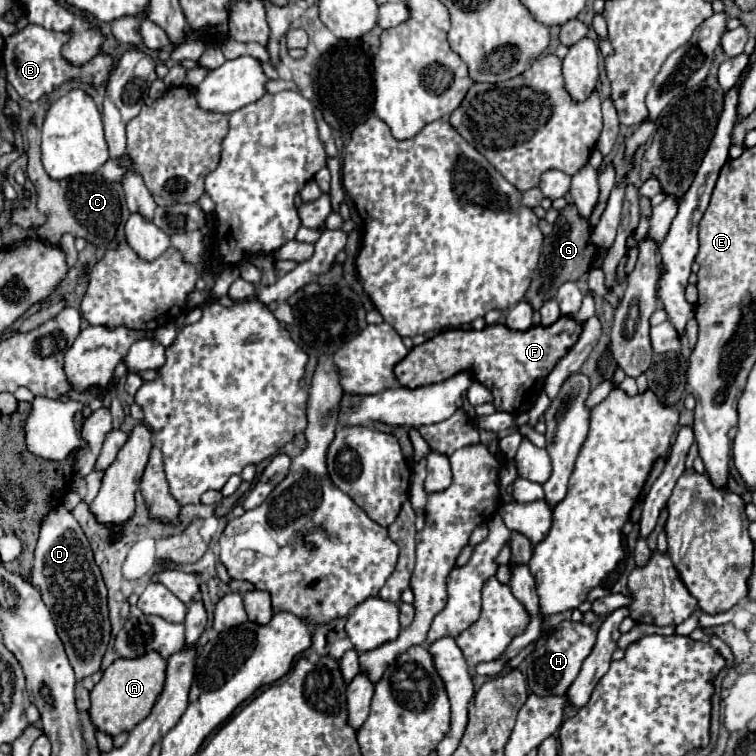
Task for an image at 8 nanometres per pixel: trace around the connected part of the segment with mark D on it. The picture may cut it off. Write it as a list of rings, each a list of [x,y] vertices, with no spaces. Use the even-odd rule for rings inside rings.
[[[63,505],[51,511],[41,523],[39,541],[35,547],[35,565],[29,575],[29,583],[41,591],[41,599],[53,615],[59,639],[65,645],[77,681],[99,671],[111,637],[107,587],[93,561],[93,553],[83,529]]]

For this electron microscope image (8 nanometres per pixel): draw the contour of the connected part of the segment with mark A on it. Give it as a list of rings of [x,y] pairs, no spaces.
[[[149,651],[137,659],[113,661],[105,669],[101,681],[91,691],[89,715],[95,729],[109,737],[115,737],[123,731],[131,731],[139,721],[143,721],[149,715],[151,707],[155,705],[155,699],[163,689],[165,667],[167,667],[167,661],[155,651]]]

